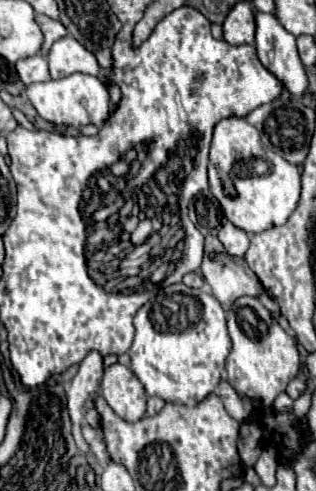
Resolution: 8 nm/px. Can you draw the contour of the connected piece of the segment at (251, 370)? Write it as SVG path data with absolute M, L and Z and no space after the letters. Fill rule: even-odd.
M240 297L226 311L232 351L226 359L228 383L254 403L270 409L274 399L300 371L300 353L288 333L276 323L270 311L256 297Z

